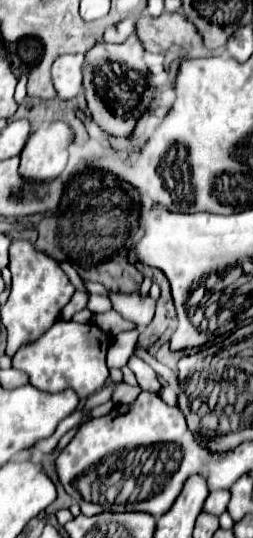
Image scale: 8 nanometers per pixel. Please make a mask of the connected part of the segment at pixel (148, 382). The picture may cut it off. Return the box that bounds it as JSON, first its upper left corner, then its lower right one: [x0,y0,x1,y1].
[128,356,160,392]

